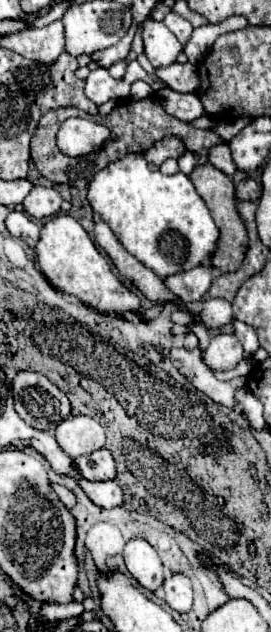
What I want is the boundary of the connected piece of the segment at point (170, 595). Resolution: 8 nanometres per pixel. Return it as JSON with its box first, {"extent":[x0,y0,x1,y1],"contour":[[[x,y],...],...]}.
{"extent":[164,574,192,614],"contour":[[[170,574],[164,580],[164,602],[178,614],[186,614],[192,608],[192,584],[182,574]]]}

